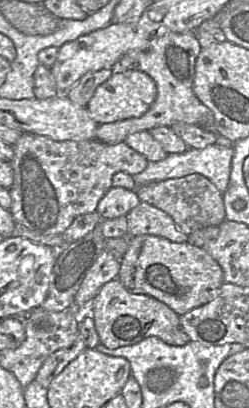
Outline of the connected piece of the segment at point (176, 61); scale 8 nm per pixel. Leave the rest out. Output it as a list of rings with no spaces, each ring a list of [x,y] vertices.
[[[195,32],[167,33],[154,41],[146,50],[132,50],[125,53],[112,68],[113,72],[137,70],[146,73],[156,84],[156,99],[141,117],[98,124],[95,139],[104,144],[115,145],[123,142],[130,134],[149,131],[159,126],[171,127],[178,122],[196,125],[204,131],[216,132],[213,112],[196,97],[193,91],[195,62],[201,49]]]

